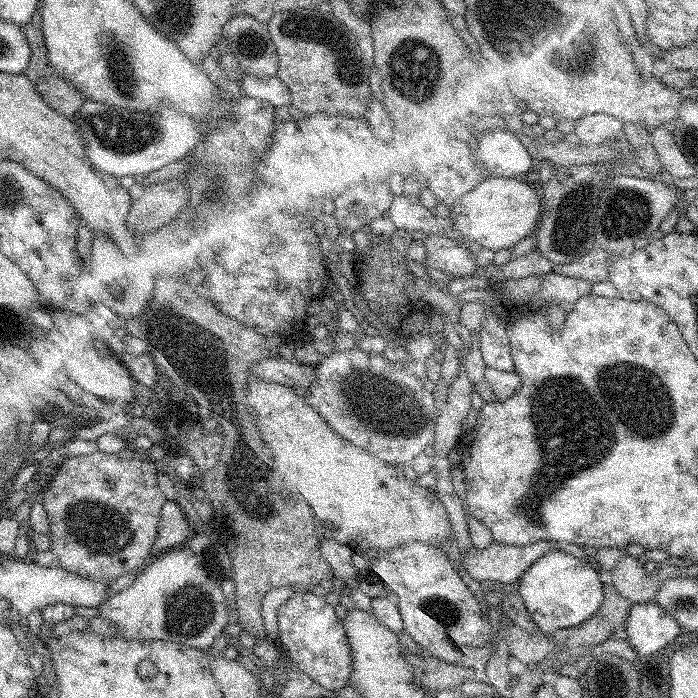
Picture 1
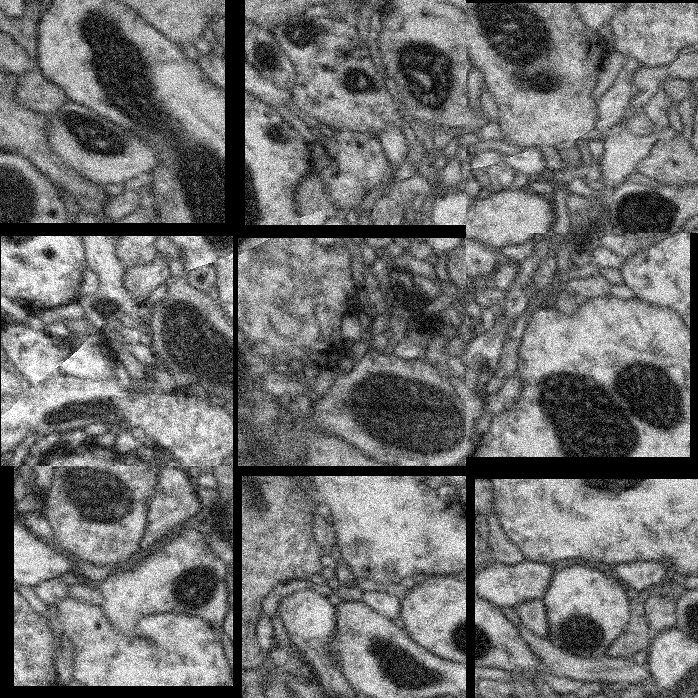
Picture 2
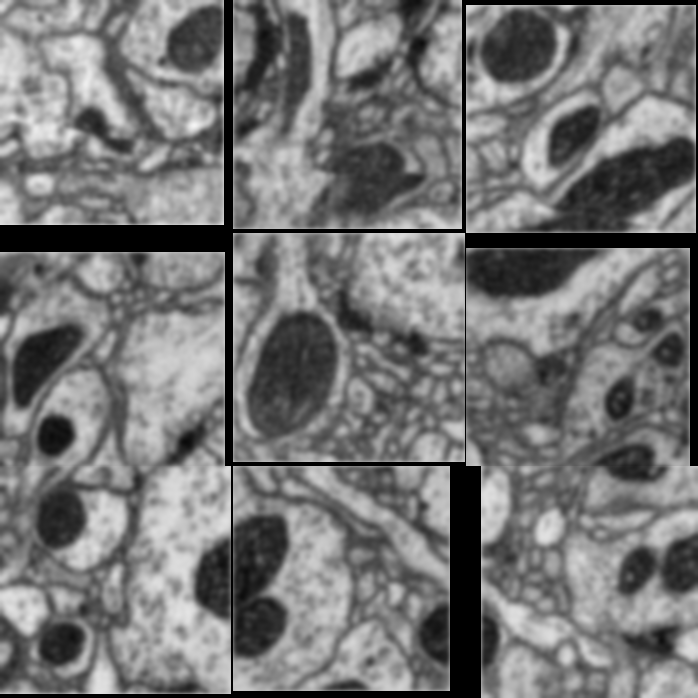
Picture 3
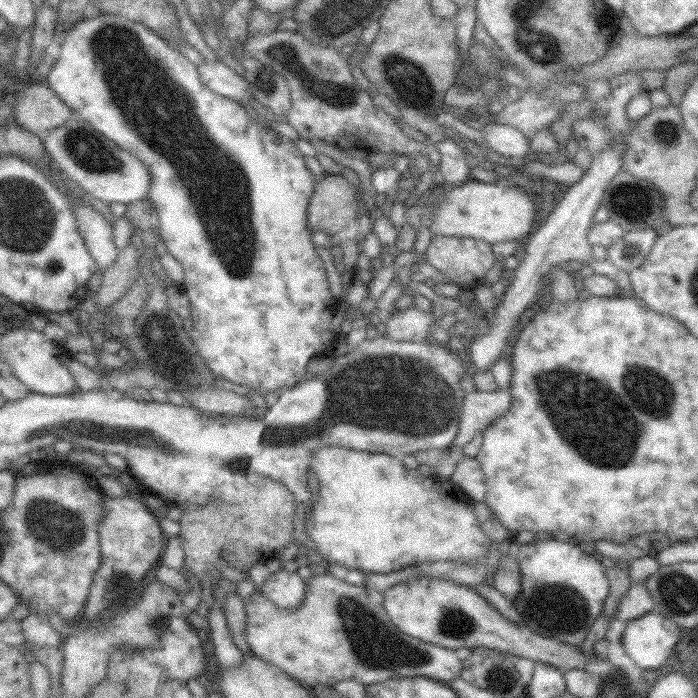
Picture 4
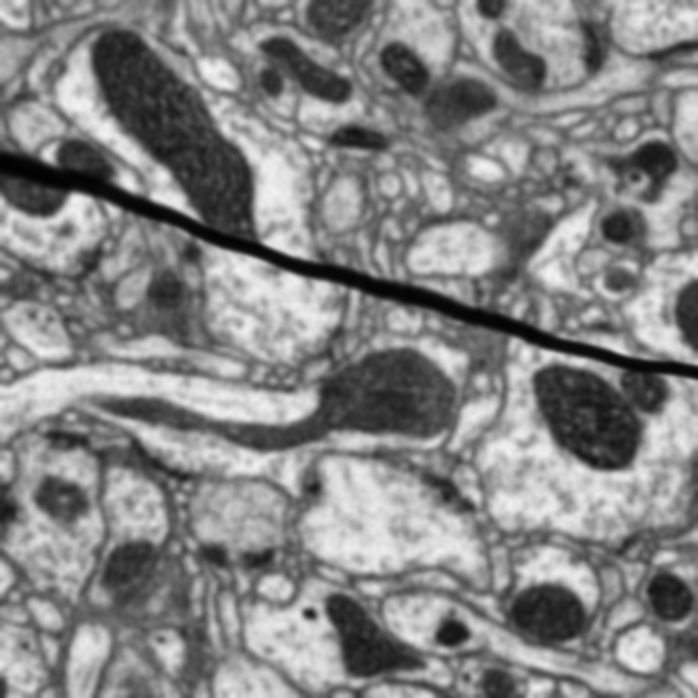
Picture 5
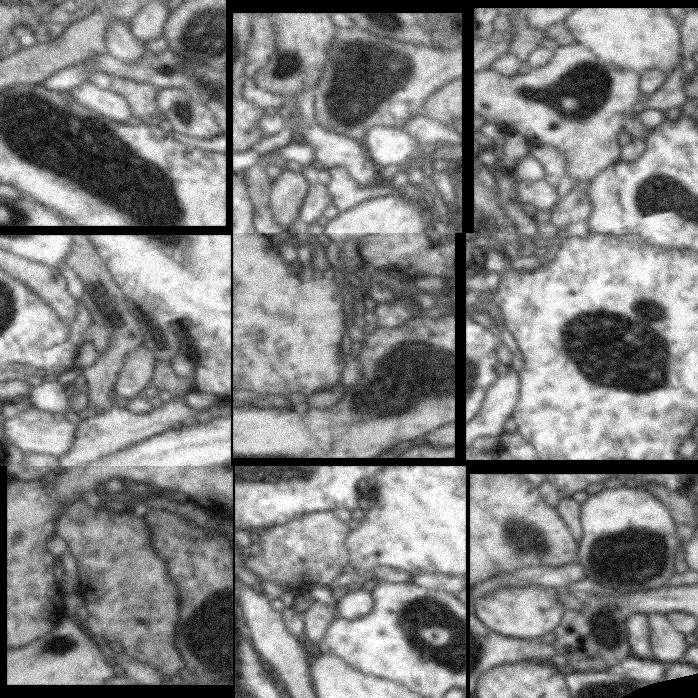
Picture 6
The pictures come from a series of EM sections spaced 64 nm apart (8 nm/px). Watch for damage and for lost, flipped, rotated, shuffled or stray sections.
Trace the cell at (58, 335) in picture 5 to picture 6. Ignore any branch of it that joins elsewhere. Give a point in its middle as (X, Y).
(34, 430)

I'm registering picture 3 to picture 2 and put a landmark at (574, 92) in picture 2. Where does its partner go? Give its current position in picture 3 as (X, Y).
(616, 618)

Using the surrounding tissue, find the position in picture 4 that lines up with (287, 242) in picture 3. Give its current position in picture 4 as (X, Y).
(245, 450)

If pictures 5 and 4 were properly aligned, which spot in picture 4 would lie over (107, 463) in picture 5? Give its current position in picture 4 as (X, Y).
(96, 489)

